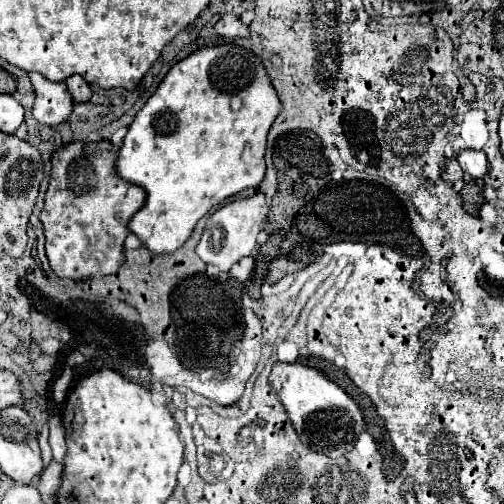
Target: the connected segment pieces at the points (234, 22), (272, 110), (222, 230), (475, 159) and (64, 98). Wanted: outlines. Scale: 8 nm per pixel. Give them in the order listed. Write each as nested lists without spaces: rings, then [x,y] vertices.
[[[225,13],[217,25],[215,25],[217,35],[221,35],[223,39],[235,39],[235,37],[249,37],[249,29],[247,25],[235,15],[235,13]]]
[[[231,43],[201,47],[169,69],[157,91],[131,123],[117,161],[117,173],[147,191],[147,203],[133,215],[129,229],[151,253],[161,255],[177,251],[207,211],[223,199],[243,189],[257,187],[263,181],[267,133],[279,113],[279,95],[261,59],[249,49]]]
[[[253,195],[253,197],[247,197],[247,199],[237,199],[233,203],[227,203],[225,207],[215,211],[207,219],[201,241],[195,247],[195,253],[207,265],[215,265],[219,271],[229,271],[239,259],[251,255],[259,227],[265,221],[267,213],[269,213],[269,205],[265,201],[265,195]]]
[[[465,149],[457,155],[457,161],[461,165],[461,169],[471,175],[471,177],[485,177],[489,171],[487,165],[487,155],[483,151],[475,151],[475,149]]]
[[[30,72],[29,77],[37,95],[33,117],[43,125],[59,125],[67,121],[73,111],[73,97],[67,91],[67,85],[63,81],[49,81],[37,72]]]

